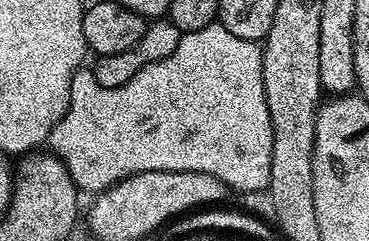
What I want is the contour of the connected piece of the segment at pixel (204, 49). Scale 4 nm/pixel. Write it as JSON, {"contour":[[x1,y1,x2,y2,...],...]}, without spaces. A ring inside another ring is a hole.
{"contour":[[218,21,205,25,205,29,200,31,185,31,181,37,181,41,177,45,177,49,173,49,173,53,169,53,169,57,165,57,161,61,157,61,153,65,145,65,145,69,141,69,141,73,137,73,137,77,133,77,125,85,121,85,117,89,105,89,101,85,97,85,97,77,94,70,81,69,73,77,71,82,71,104,69,109,65,113,65,117,61,121,57,121,57,125,51,130,51,138,49,140,50,154,58,157,65,165,65,169,69,169,69,177,73,177,76,188,80,192,86,193,98,193,107,190,109,187,115,186,121,179,128,179,130,175,136,175,137,173,145,173,146,171,196,171,197,173,209,173,213,177,217,177,225,186,232,192,235,191,263,191,268,190,271,182,271,162,273,161,273,121,271,120,271,114,269,113,269,105,265,101,265,85,263,84,263,47,260,46,256,40,242,39,237,37,233,33,229,33,229,29,225,29,225,25]]}

